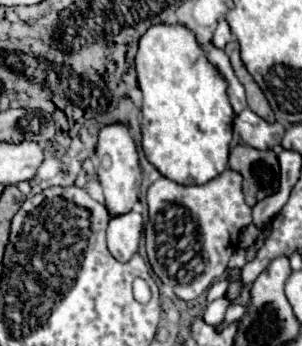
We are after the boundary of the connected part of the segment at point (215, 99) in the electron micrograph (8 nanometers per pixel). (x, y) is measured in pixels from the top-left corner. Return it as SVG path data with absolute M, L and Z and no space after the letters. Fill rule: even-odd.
M154 24L152 28L148 28L148 32L140 38L140 46L138 46L138 54L136 54L136 74L138 74L138 86L144 94L144 104L142 104L142 148L146 152L146 158L150 160L150 164L154 164L162 176L178 182L178 184L206 184L212 178L216 178L218 174L222 174L228 168L228 152L230 152L230 142L232 142L232 120L234 120L234 112L228 100L228 84L224 80L224 76L220 72L216 72L216 66L210 64L210 60L206 58L206 52L202 50L202 46L198 44L194 32L184 26L184 24Z

